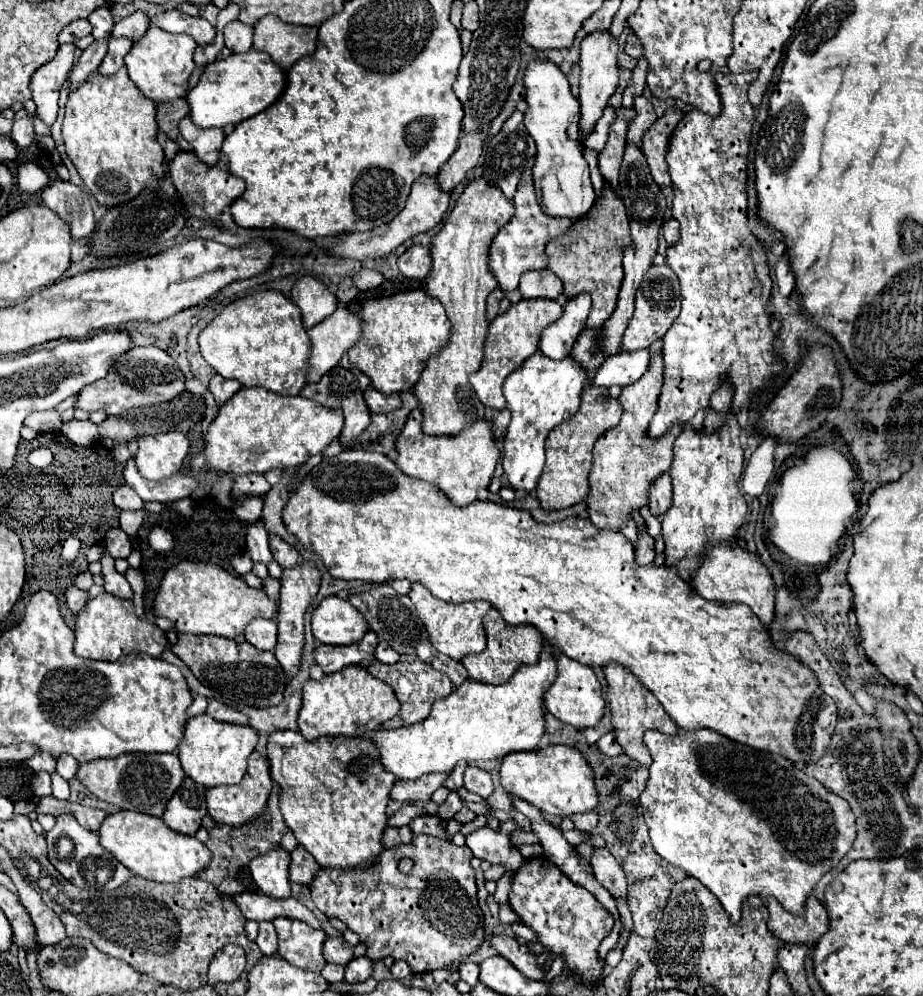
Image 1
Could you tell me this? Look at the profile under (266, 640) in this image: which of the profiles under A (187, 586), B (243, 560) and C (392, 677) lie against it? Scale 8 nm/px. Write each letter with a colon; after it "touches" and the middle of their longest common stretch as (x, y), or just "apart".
A: touches (257, 617)
B: apart
C: apart

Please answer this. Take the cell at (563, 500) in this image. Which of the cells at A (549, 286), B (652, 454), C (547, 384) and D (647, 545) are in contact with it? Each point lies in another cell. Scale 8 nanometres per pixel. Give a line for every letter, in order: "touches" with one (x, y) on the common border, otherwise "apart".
A: apart
B: touches (594, 444)
C: touches (550, 432)
D: apart

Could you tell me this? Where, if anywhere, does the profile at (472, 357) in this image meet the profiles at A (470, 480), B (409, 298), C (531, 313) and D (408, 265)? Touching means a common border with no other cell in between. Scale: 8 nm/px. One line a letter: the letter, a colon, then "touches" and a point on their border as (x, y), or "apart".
A: touches (443, 433)
B: touches (448, 334)
C: touches (478, 370)
D: touches (431, 262)

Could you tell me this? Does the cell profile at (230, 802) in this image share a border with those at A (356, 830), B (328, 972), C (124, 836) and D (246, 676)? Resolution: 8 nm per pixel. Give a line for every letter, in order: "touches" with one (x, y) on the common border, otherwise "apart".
A: touches (270, 768)
B: apart
C: apart
D: apart

